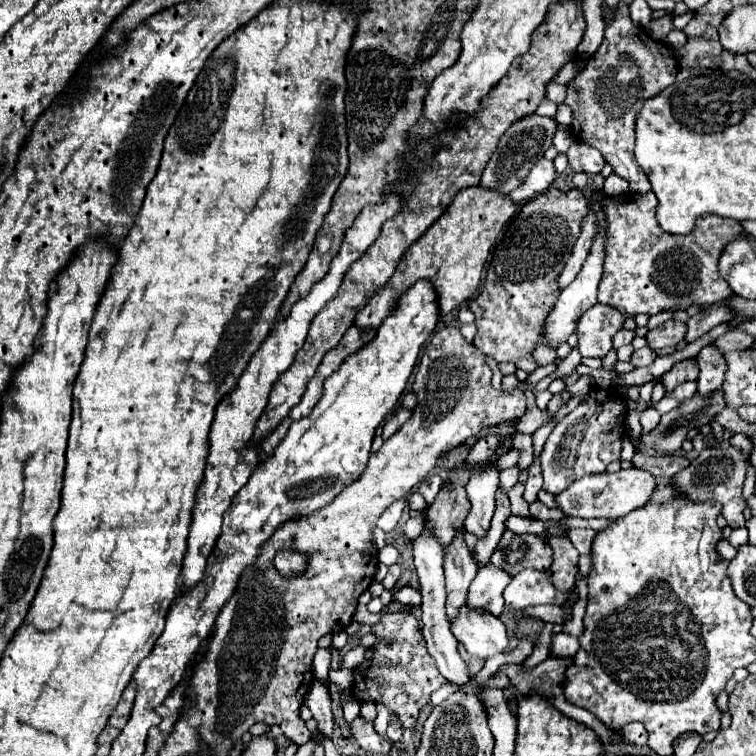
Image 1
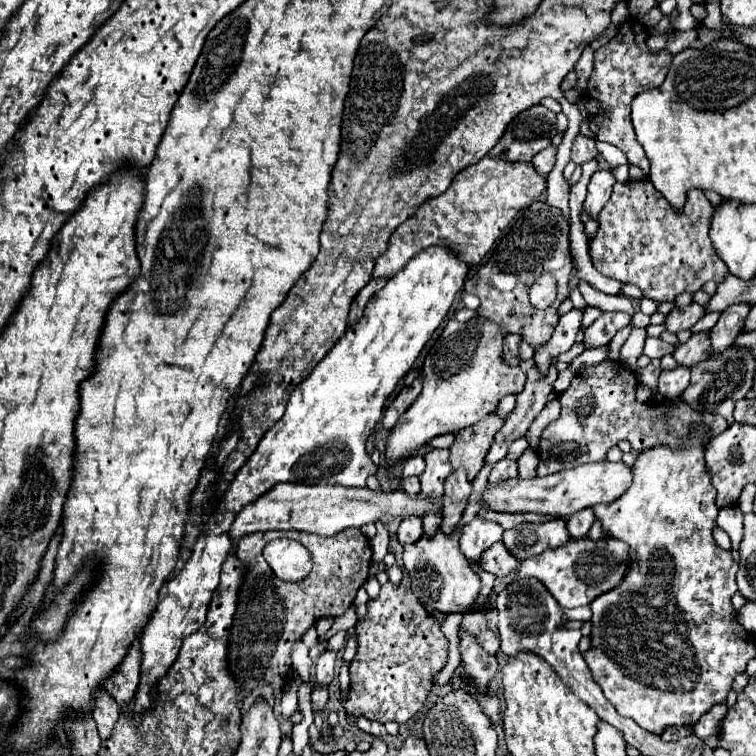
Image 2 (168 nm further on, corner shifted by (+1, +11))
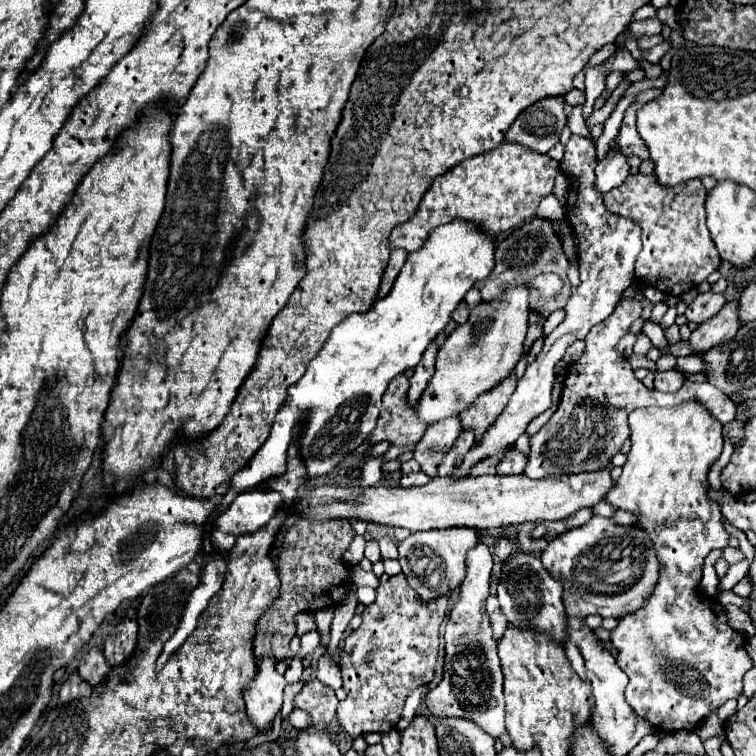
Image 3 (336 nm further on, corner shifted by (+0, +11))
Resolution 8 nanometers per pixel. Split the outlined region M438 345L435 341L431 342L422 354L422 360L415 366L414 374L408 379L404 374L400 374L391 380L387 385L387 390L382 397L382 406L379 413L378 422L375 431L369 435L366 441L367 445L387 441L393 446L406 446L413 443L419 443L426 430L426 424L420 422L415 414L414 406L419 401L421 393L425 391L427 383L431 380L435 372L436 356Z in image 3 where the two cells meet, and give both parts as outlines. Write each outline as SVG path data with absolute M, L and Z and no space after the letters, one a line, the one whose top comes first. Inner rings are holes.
M435 341L431 342L422 354L422 360L415 366L414 374L409 379L410 386L407 392L408 407L414 408L421 397L421 393L425 391L427 383L431 380L435 372L436 356L438 345Z
M400 374L391 380L382 397L382 406L375 431L369 435L367 445L387 441L393 446L406 446L419 443L426 430L414 408L408 407L407 392L409 379Z

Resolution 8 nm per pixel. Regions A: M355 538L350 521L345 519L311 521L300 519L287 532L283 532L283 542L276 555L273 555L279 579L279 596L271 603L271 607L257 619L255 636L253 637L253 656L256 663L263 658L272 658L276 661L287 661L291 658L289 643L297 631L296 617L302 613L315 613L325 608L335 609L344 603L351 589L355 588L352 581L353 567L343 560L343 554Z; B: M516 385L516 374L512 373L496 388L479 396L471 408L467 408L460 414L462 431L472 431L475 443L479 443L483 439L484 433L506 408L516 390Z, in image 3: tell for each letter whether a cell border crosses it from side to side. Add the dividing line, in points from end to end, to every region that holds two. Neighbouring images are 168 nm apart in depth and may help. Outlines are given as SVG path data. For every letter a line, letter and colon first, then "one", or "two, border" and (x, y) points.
A: one
B: one

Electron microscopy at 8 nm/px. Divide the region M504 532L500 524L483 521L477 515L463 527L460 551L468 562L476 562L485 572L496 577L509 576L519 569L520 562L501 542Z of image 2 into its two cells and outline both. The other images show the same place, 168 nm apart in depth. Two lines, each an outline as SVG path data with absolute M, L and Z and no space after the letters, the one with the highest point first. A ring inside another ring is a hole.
M477 515L470 523L464 525L459 541L460 551L468 562L481 565L485 551L489 551L493 544L501 542L505 530L500 524L483 521Z
M504 542L493 544L481 559L482 569L496 577L509 576L510 573L519 569L519 565L520 562L513 553L510 553L510 549L506 548Z

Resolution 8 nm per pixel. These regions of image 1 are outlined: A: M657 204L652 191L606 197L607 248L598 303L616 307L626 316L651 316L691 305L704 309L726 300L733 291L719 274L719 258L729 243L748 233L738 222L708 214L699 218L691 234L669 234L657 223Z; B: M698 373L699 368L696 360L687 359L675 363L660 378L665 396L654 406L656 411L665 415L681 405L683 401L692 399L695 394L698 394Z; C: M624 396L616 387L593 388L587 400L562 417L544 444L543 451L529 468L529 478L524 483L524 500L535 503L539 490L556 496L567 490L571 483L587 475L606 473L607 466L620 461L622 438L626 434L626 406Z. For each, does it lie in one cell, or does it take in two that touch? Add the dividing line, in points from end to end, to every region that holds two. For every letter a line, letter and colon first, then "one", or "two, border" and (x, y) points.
A: one
B: two, border (696, 382), (694, 380), (687, 380), (665, 394)
C: two, border (539, 458), (543, 480), (542, 488)

